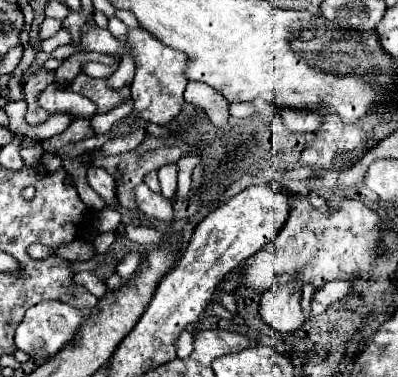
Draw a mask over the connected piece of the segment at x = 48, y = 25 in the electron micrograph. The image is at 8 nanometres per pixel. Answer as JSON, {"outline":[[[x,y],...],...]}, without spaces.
{"outline":[[[44,19],[42,25],[40,25],[40,39],[48,39],[48,37],[54,37],[58,31],[62,29],[62,21],[60,19]]]}

